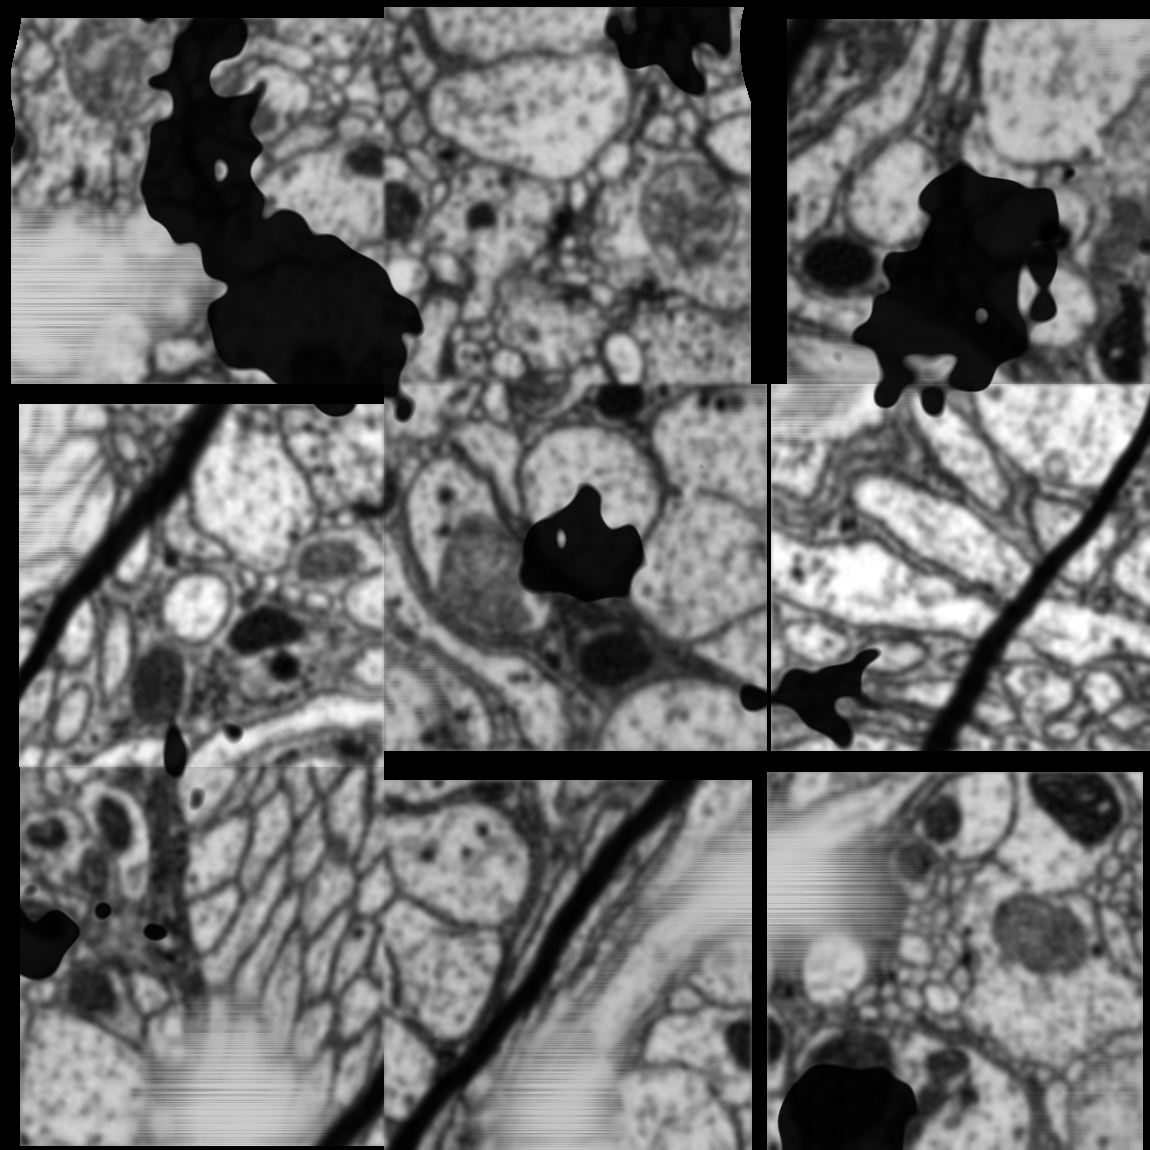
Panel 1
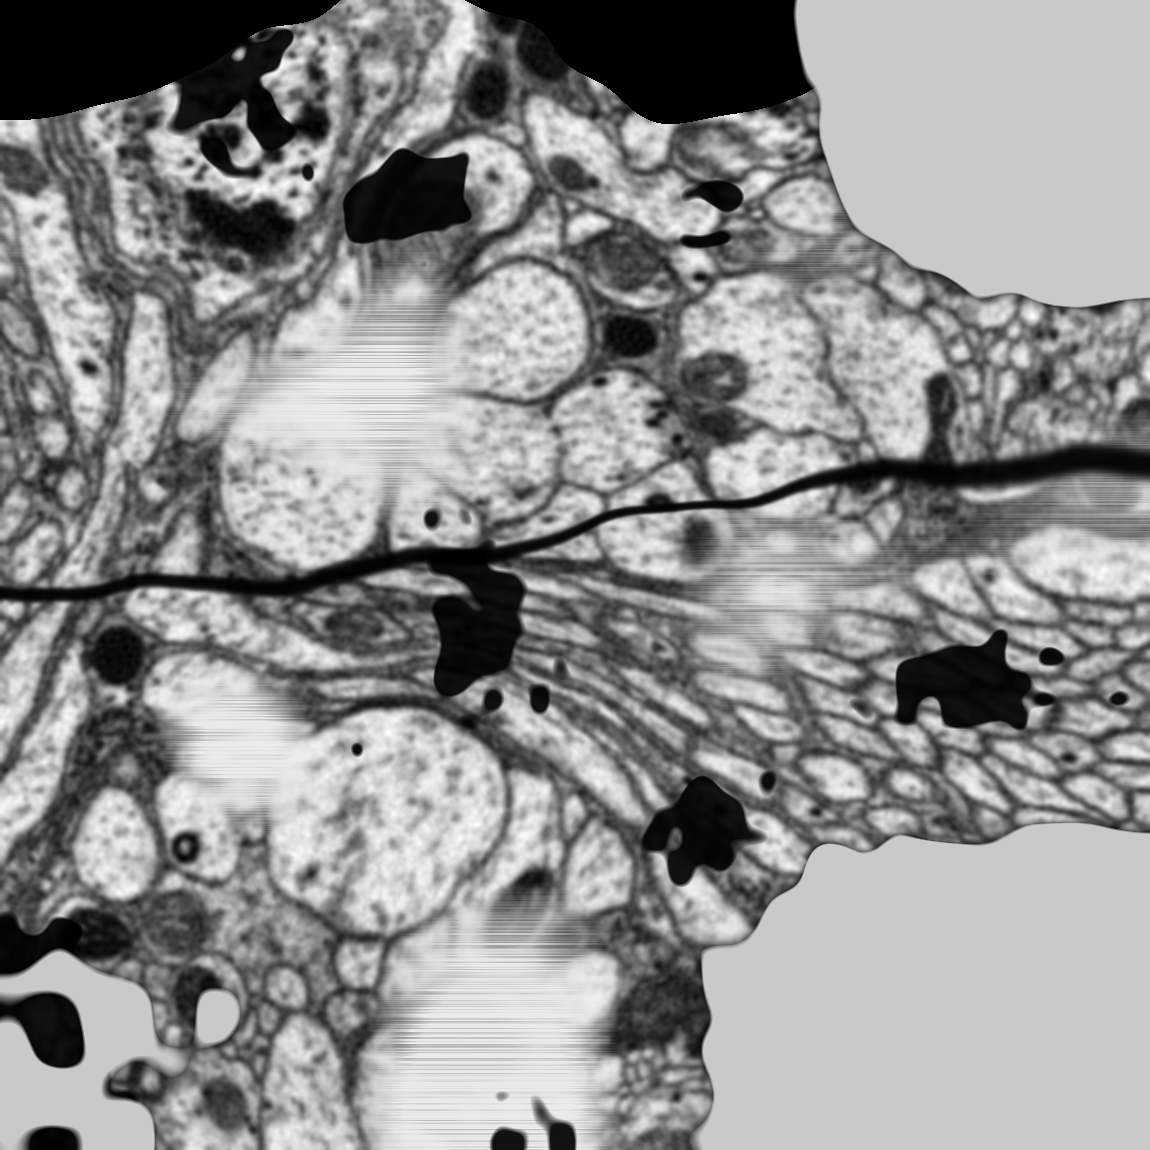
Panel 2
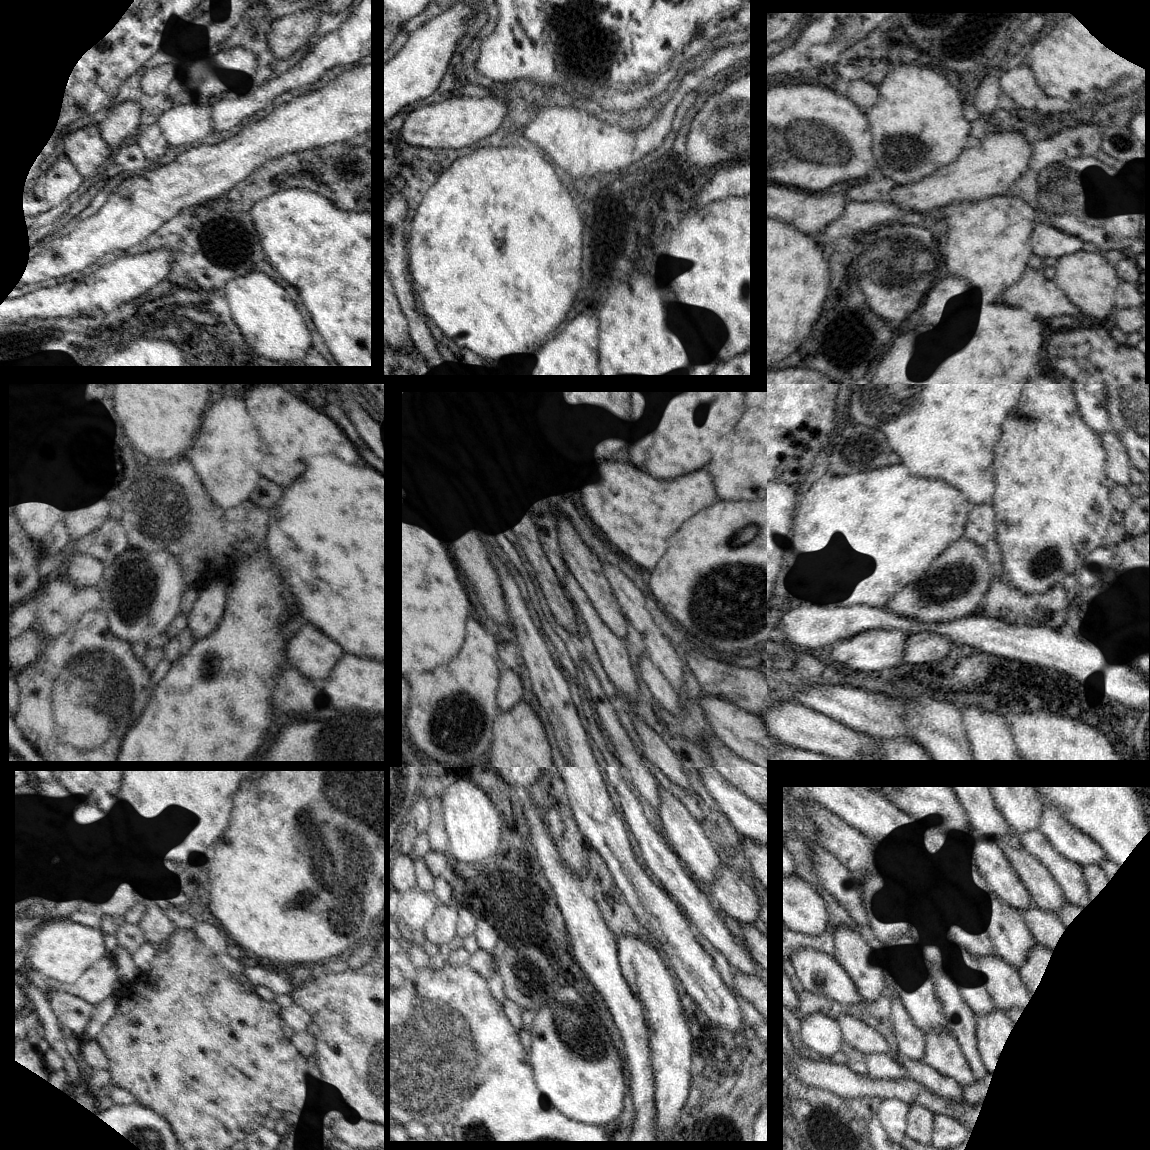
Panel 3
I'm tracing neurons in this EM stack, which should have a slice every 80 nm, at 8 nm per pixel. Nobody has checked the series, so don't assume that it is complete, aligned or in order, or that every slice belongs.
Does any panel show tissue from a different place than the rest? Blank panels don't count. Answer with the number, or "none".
none

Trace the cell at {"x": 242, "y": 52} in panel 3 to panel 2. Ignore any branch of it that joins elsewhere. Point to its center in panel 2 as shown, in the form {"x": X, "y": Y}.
{"x": 34, "y": 555}

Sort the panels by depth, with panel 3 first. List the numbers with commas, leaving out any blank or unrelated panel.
3, 2, 1

